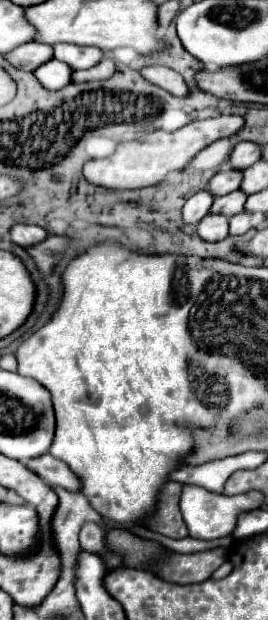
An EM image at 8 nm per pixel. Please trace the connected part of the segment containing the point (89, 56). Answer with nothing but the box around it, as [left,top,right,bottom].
[55,44,103,70]

